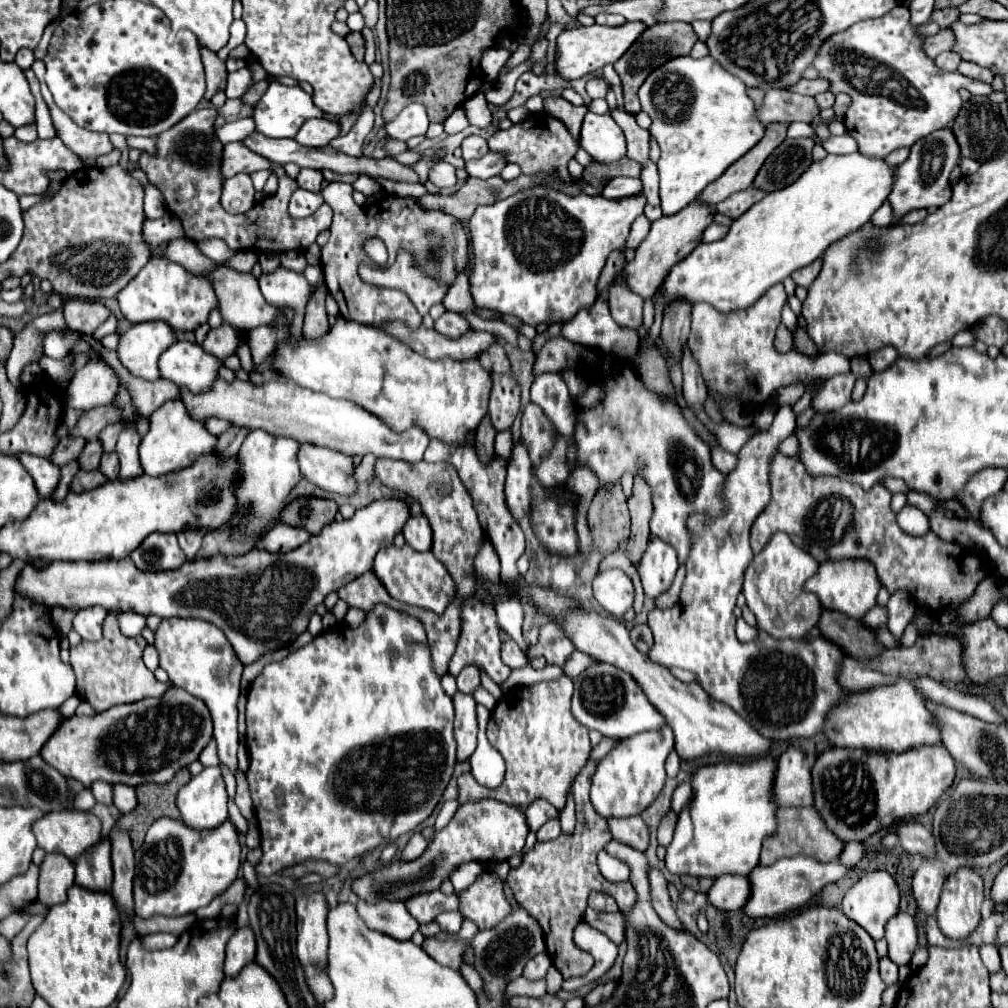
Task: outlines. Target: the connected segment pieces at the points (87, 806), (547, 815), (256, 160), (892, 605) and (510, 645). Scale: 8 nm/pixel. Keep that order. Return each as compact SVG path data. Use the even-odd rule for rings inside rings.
M85 788L85 790L81 790L81 792L75 794L75 798L73 798L73 808L75 810L89 812L93 806L95 806L95 798L91 794L91 788Z
M535 800L533 806L529 806L529 808L525 810L525 816L527 816L529 830L537 832L547 820L559 818L559 810L557 810L555 806L551 806L549 802L545 802L545 800Z
M233 142L223 146L223 158L221 158L221 176L223 180L245 172L257 172L257 170L269 170L271 164L263 156L253 154L249 148L245 148L241 142Z
M895 592L889 598L889 604L887 604L887 616L889 616L887 626L889 626L889 632L897 640L903 636L903 630L911 622L913 614L915 614L915 602L913 602L913 598L907 592Z
M505 640L501 644L501 660L509 666L509 668L521 668L525 664L529 664L529 660L525 658L525 654L519 650L519 646L513 640Z

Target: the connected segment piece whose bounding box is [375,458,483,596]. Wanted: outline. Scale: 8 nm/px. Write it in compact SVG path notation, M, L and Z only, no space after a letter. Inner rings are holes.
M377 458L375 474L387 488L403 490L421 504L423 514L427 516L431 530L433 530L433 550L431 552L449 570L449 574L453 576L455 584L457 584L457 590L463 596L471 596L475 592L473 590L473 580L475 580L473 558L481 546L483 530L479 526L479 520L475 520L473 502L471 502L465 486L461 484L455 468L449 462L409 464L409 462L389 460L389 458L381 458L381 460Z

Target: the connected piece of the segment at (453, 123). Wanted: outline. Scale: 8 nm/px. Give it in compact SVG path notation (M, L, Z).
M457 108L457 110L447 118L447 122L445 122L443 126L445 126L445 134L449 134L449 136L465 130L465 128L469 126L469 122L467 122L467 116L465 116L463 108Z

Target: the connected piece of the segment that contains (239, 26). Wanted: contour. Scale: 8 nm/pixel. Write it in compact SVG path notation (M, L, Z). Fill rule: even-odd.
M234 19L233 23L230 26L230 37L228 43L224 48L219 50L219 52L217 53L219 59L225 61L232 49L244 43L246 32L246 25L243 22L243 20Z

